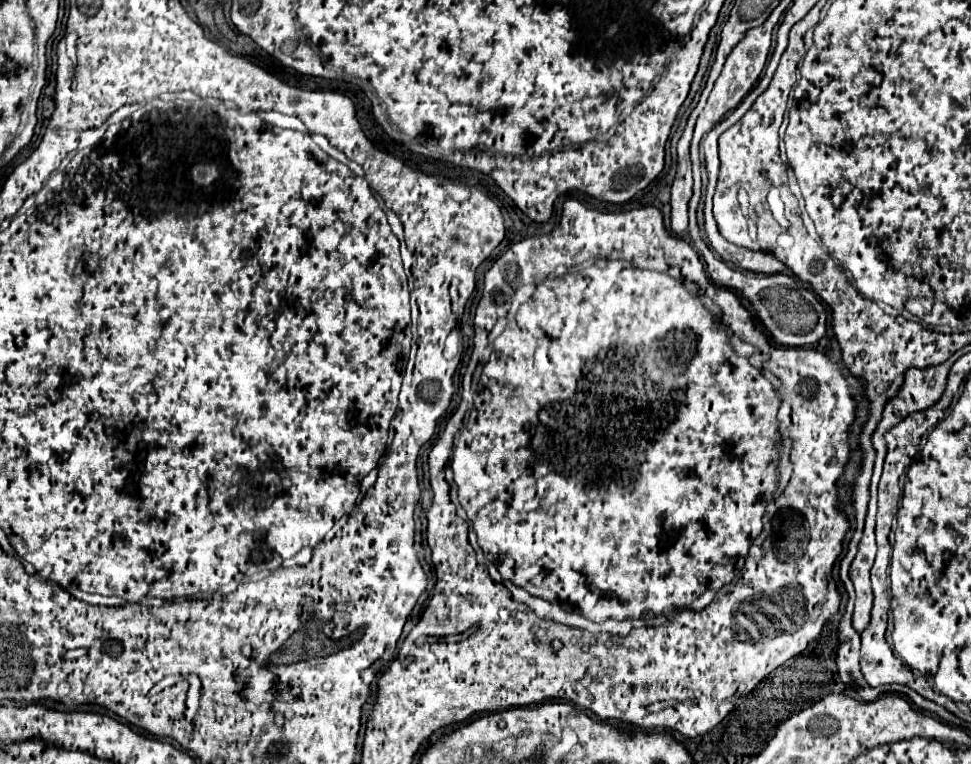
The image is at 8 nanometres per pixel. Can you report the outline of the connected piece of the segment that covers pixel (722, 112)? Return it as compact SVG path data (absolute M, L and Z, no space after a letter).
M763 23L761 27L755 27L755 29L747 31L745 39L731 51L731 55L727 57L719 79L715 81L715 87L713 87L709 99L707 99L705 109L697 117L697 125L695 125L695 137L697 139L695 141L699 141L699 137L703 137L707 131L711 131L753 89L753 85L757 83L757 79L759 79L759 75L761 75L761 71L765 67L765 61L767 61L767 55L769 55L769 47L771 47L771 31L773 31L775 25L777 23Z

